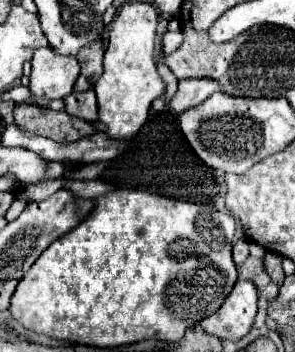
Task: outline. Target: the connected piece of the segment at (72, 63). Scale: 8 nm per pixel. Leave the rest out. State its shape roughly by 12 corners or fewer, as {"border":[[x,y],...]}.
{"border":[[37,48],[29,90],[37,106],[73,92],[75,56]]}

